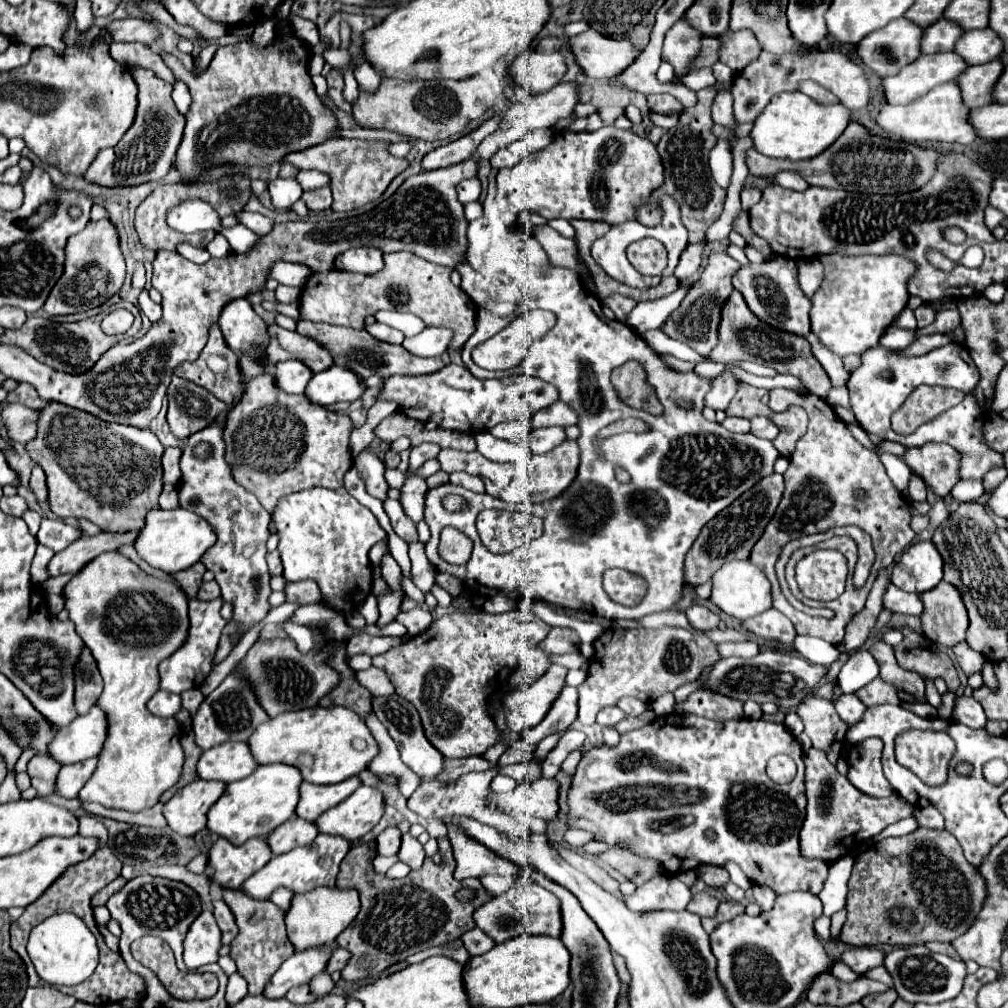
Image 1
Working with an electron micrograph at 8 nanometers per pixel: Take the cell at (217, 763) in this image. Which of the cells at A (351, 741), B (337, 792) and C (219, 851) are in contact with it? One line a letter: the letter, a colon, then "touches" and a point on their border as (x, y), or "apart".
A: touches (252, 753)
B: apart
C: apart

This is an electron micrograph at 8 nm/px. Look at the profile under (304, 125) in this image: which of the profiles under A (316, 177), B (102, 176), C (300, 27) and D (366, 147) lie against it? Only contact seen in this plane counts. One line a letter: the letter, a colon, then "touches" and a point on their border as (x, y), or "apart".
A: apart
B: touches (181, 139)
C: touches (296, 34)
D: touches (306, 148)

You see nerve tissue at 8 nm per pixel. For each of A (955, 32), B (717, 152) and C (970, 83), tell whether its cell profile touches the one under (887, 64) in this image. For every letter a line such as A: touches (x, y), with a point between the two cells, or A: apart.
A: touches (920, 42)
B: apart
C: apart

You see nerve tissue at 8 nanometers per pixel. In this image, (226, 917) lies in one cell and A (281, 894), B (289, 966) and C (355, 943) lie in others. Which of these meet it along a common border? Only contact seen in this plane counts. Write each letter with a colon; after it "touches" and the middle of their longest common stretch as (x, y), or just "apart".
A: apart
B: apart
C: apart

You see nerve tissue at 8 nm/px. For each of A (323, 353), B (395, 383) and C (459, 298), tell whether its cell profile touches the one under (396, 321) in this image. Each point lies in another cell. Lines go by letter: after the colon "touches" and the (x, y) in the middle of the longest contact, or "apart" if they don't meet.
A: apart
B: apart
C: touches (402, 311)

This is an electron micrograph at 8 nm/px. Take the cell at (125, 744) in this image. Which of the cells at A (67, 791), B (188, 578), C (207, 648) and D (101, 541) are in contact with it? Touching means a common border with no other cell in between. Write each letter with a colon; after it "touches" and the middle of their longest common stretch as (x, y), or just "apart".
A: touches (90, 777)
B: touches (183, 591)
C: touches (178, 647)
D: touches (93, 558)

